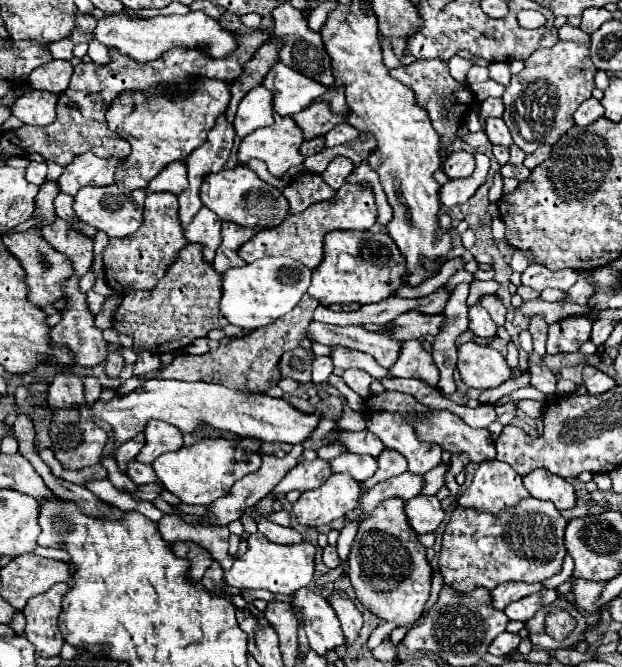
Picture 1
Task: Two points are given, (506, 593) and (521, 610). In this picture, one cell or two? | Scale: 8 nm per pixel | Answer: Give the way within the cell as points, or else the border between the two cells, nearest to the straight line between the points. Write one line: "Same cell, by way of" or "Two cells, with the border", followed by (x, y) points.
Two cells, with the border (504, 611), (505, 608), (509, 604), (511, 604), (511, 602), (516, 602), (521, 598), (525, 598), (525, 596), (536, 594), (538, 591), (544, 589)

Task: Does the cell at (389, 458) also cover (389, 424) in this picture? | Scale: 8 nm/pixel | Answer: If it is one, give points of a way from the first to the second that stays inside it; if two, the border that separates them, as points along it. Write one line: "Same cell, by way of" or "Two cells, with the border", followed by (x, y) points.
Two cells, with the border (386, 447), (399, 451), (399, 454), (405, 457), (405, 460), (407, 460), (408, 462), (407, 471)

